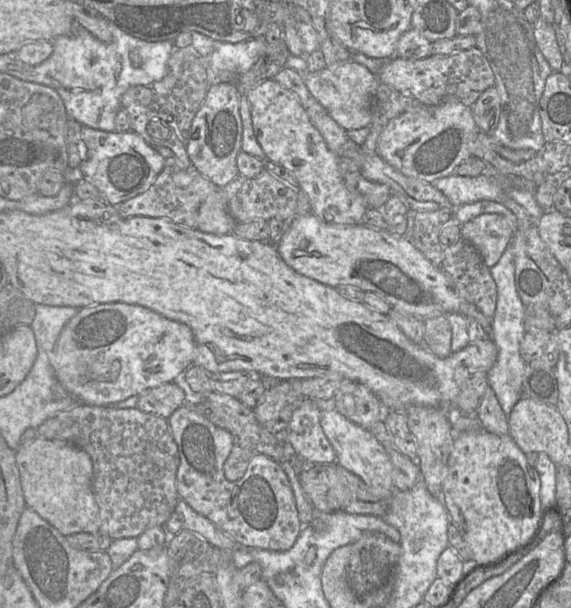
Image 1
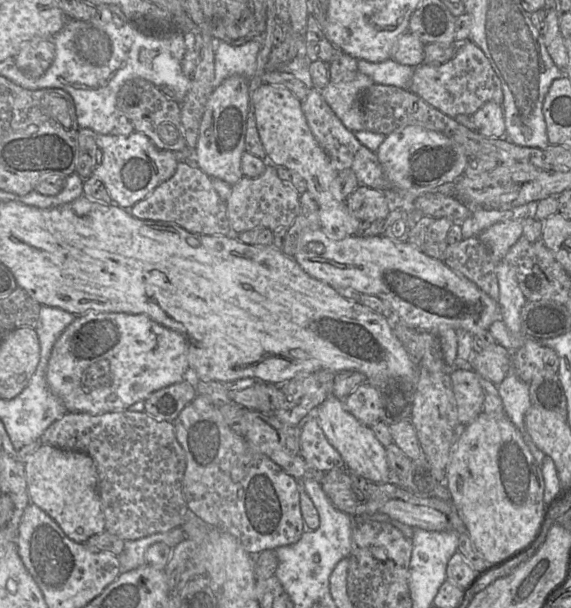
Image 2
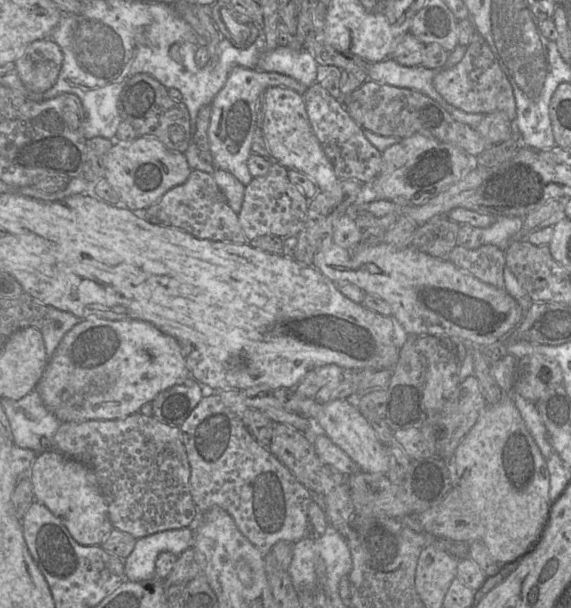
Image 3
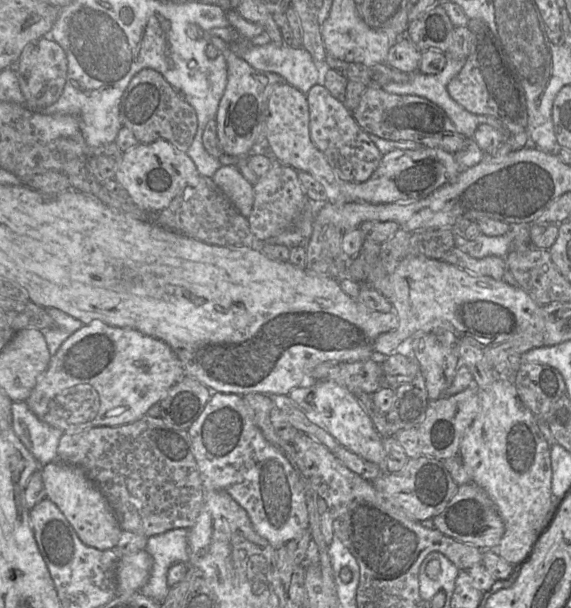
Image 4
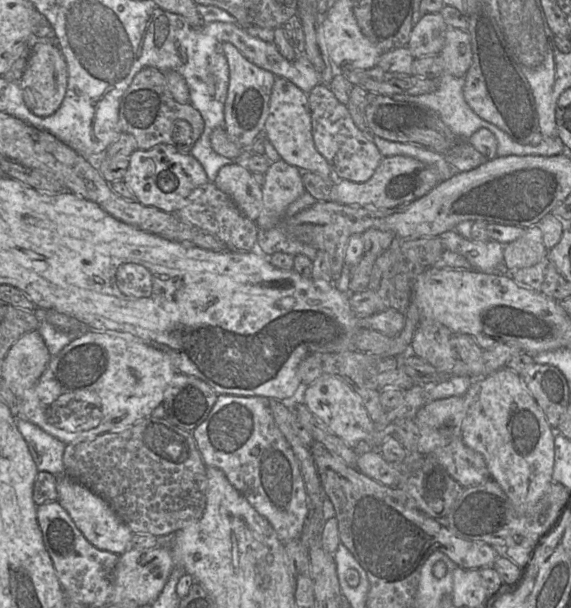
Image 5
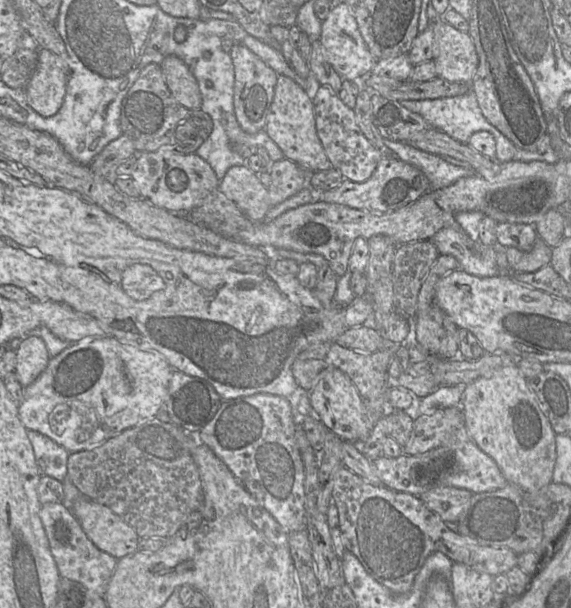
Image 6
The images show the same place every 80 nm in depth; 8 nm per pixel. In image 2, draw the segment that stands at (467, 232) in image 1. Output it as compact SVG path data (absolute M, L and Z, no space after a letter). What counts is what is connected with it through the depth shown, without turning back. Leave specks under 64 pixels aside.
M537 201L515 207L512 211L514 214L511 219L495 223L477 236L496 263L501 262L509 249L523 236L523 220L535 218Z

